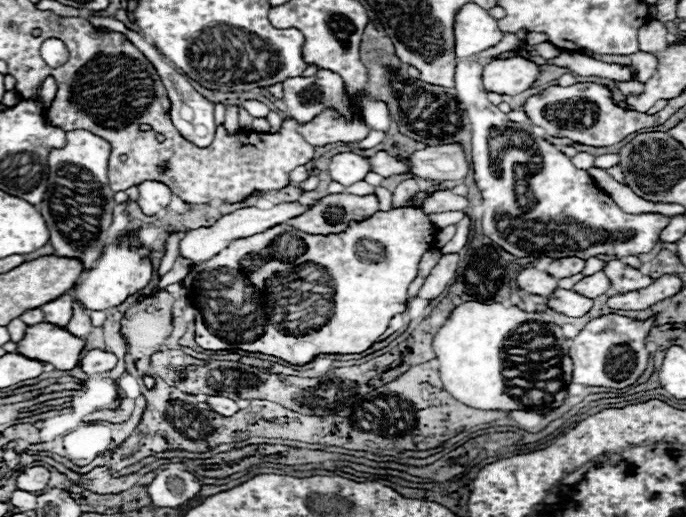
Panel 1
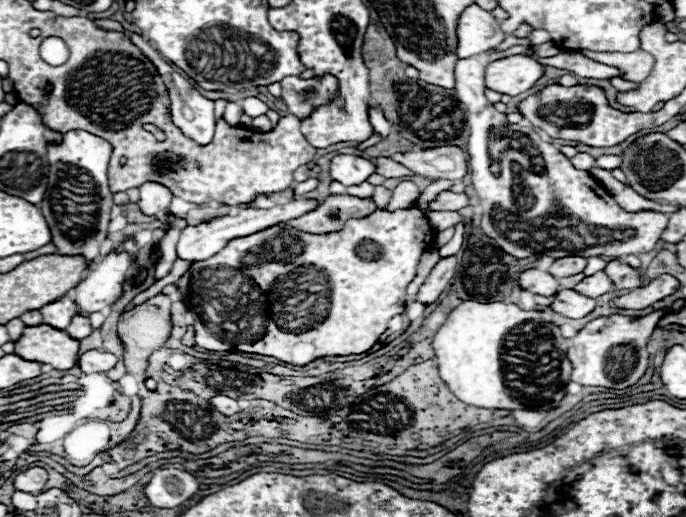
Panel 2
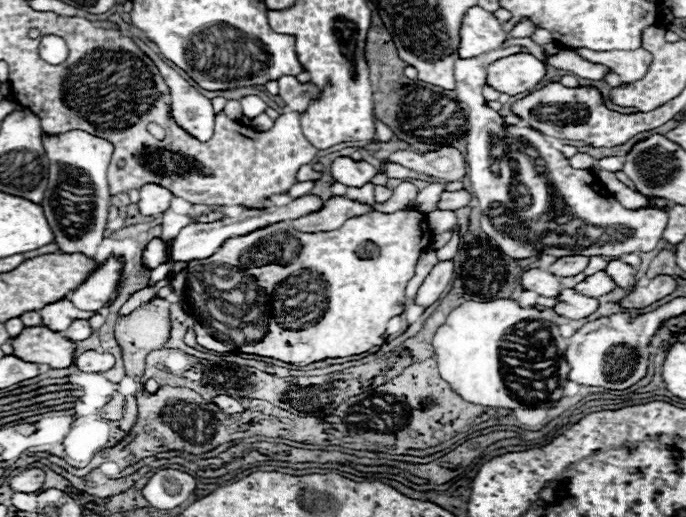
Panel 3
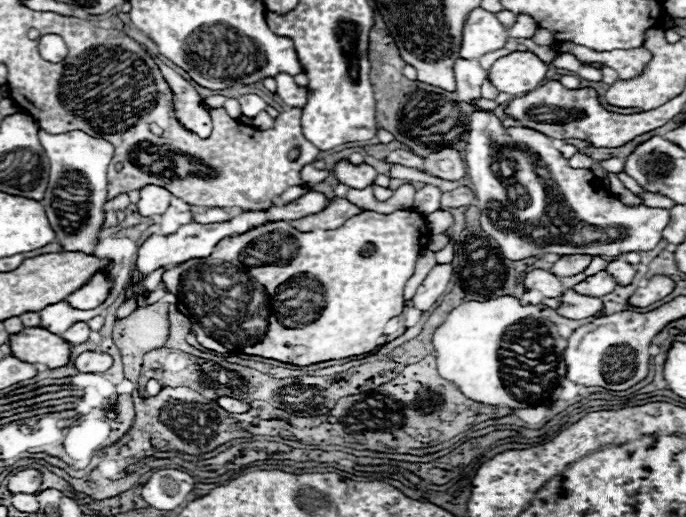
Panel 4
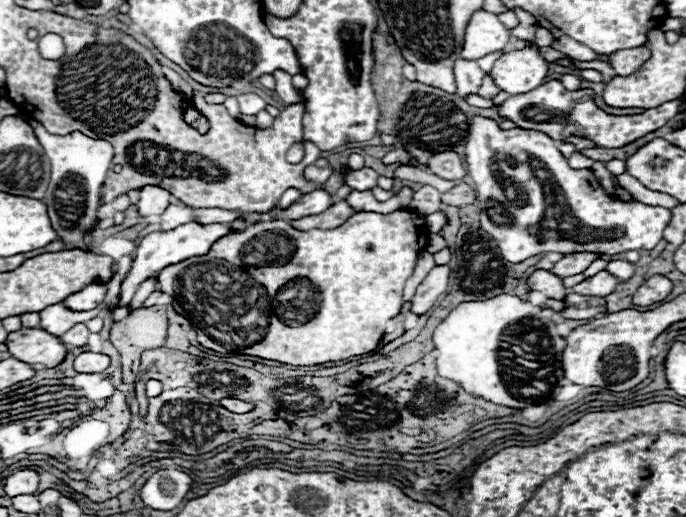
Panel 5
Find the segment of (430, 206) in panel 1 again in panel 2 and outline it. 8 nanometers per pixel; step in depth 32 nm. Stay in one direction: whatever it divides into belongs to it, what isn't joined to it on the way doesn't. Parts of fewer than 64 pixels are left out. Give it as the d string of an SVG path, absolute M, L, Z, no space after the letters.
M444 190L436 202L430 204L430 210L460 210L464 206L468 206L470 198L468 194L456 194L456 192L450 192L450 190Z

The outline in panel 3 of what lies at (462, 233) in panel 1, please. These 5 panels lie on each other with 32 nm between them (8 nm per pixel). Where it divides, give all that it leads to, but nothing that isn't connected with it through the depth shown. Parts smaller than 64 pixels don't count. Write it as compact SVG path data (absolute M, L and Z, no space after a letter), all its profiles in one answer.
M454 234L454 236L450 238L450 242L436 252L438 262L442 262L442 260L452 260L452 258L456 256L456 252L458 252L458 234Z

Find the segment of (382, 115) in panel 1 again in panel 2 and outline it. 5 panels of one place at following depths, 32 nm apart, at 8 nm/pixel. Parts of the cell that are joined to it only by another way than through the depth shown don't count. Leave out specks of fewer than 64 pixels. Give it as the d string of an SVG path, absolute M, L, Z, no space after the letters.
M370 108L370 122L372 122L374 130L376 130L382 138L386 138L386 136L390 134L390 124L388 124L386 118L382 116L382 112L378 112L376 108Z

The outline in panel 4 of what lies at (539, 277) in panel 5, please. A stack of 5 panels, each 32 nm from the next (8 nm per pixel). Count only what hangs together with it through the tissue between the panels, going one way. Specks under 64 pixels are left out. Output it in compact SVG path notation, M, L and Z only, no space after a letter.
M532 270L526 274L524 278L524 286L526 290L538 290L540 294L544 294L546 298L562 298L564 294L564 286L560 282L558 276L554 276L548 270Z

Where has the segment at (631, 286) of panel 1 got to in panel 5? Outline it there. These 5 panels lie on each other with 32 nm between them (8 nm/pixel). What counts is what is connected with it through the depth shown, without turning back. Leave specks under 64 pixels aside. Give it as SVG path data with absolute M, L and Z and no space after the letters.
M612 260L612 262L608 262L606 270L612 272L612 276L616 276L620 282L626 282L634 274L634 264L630 264L626 260Z

